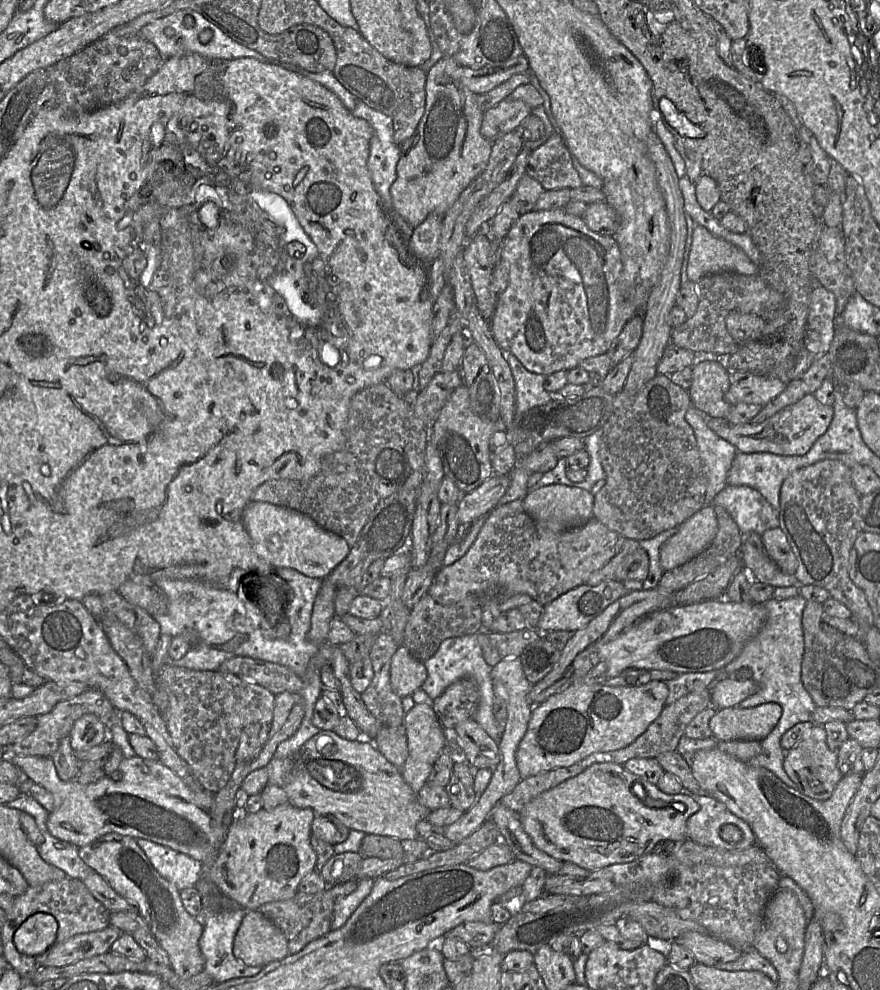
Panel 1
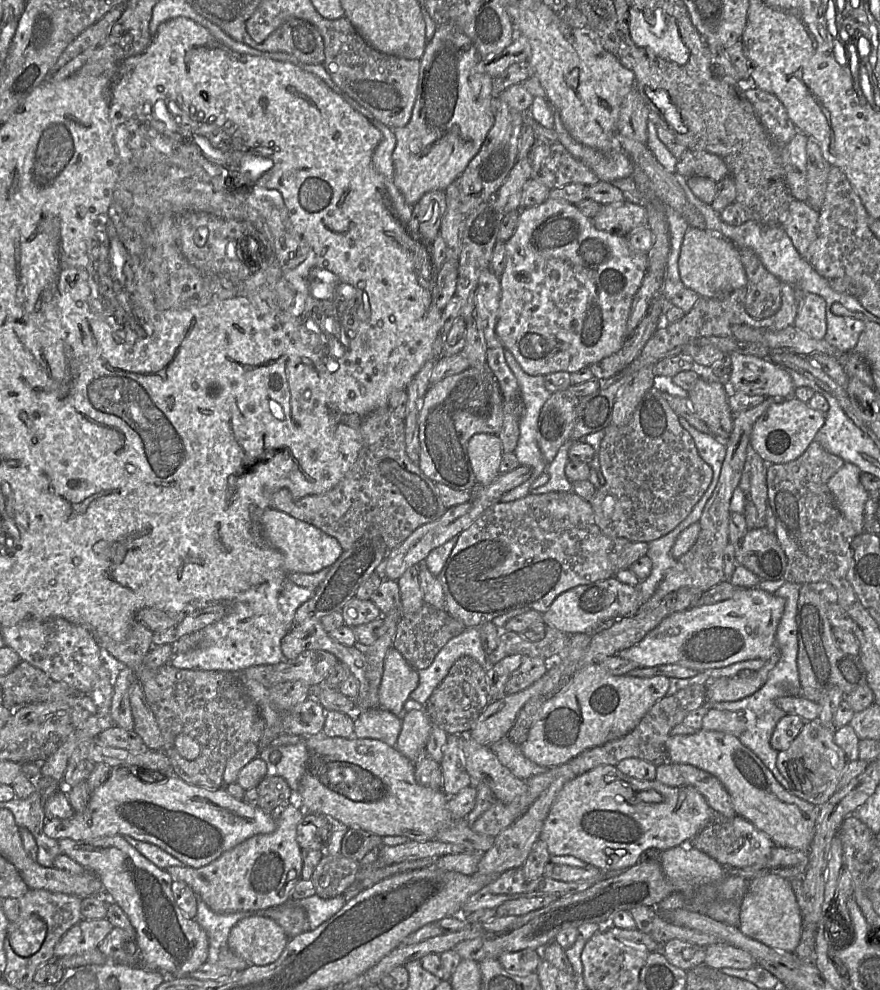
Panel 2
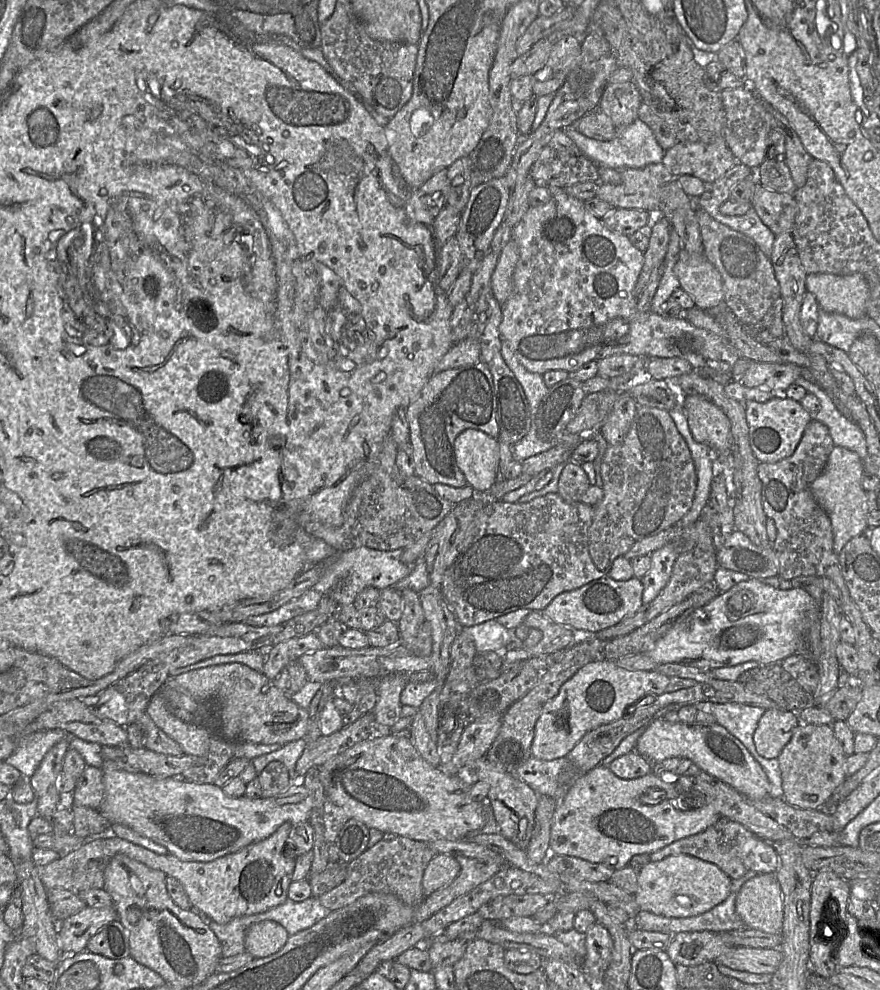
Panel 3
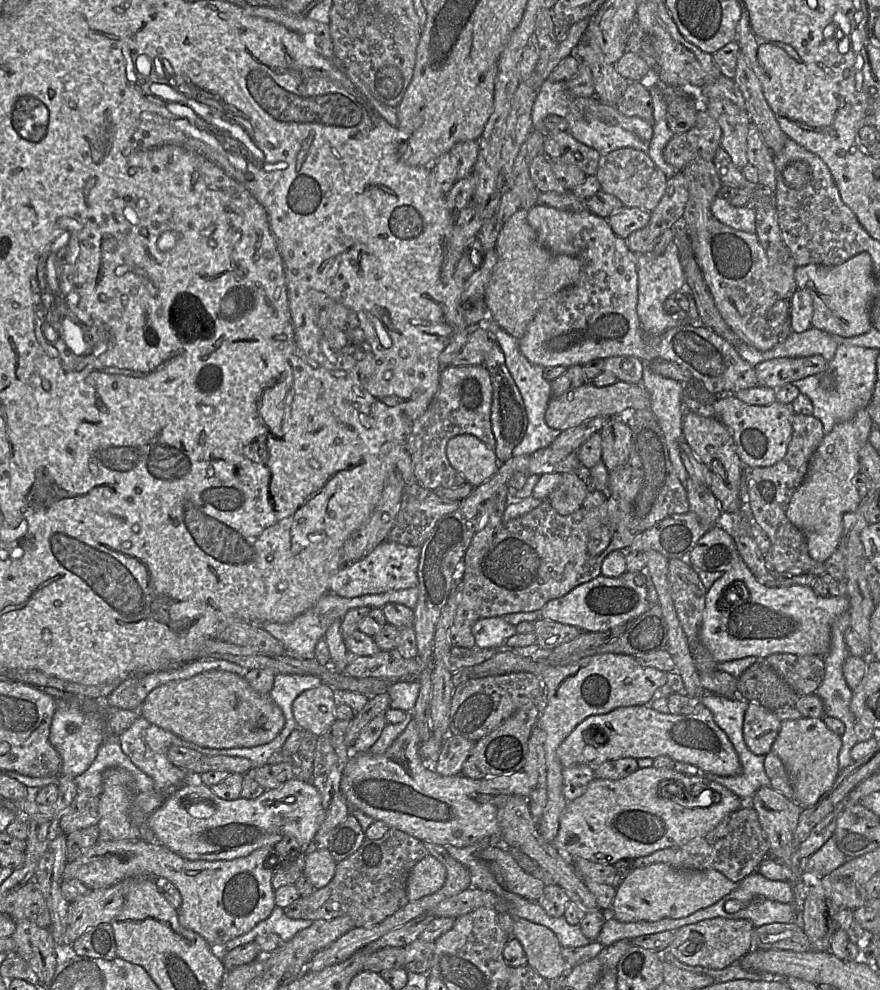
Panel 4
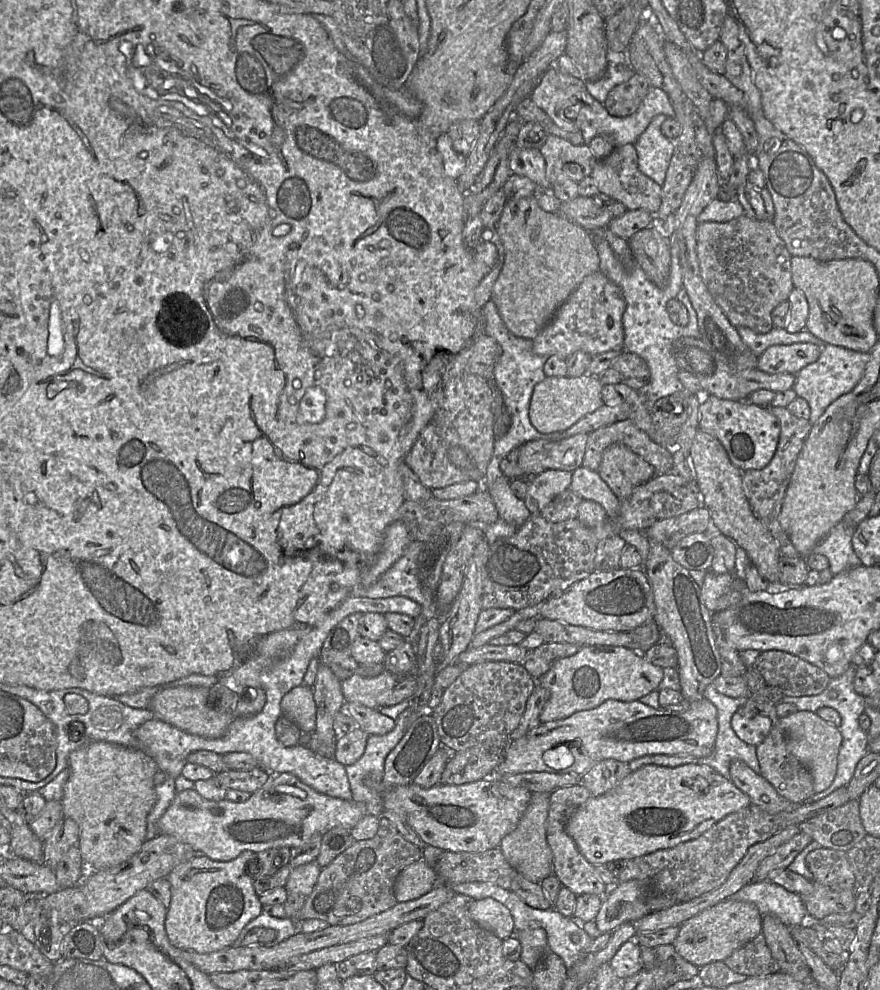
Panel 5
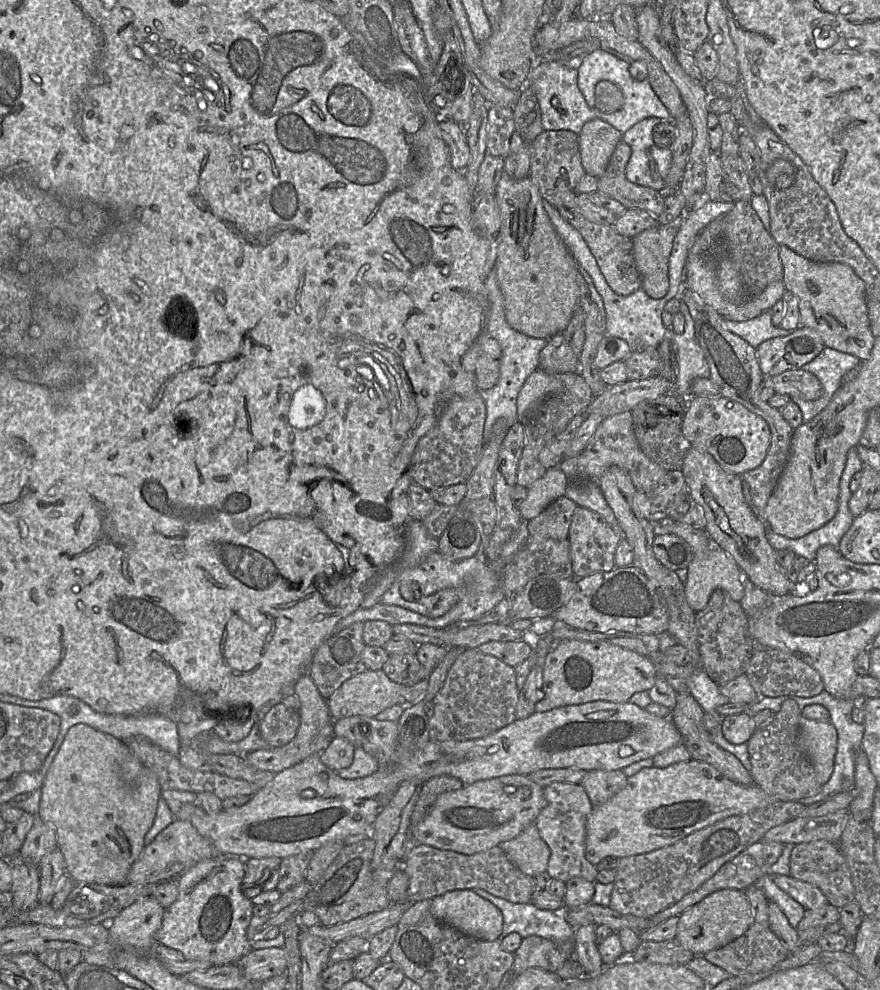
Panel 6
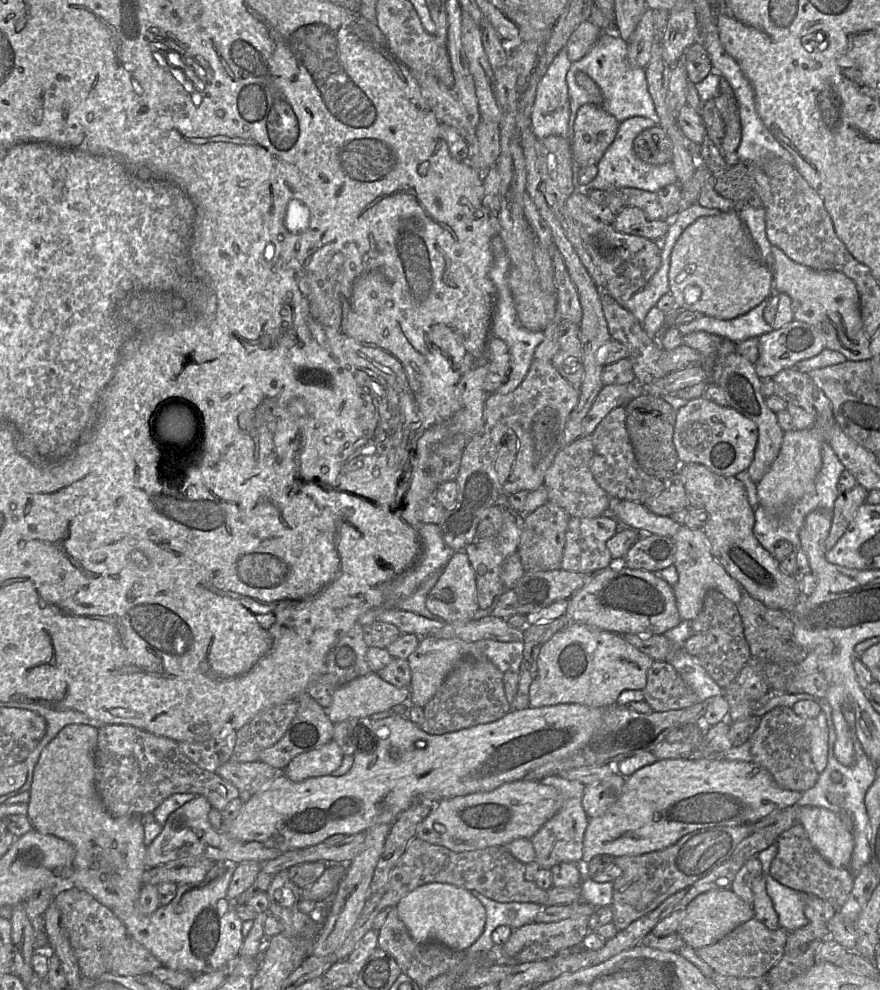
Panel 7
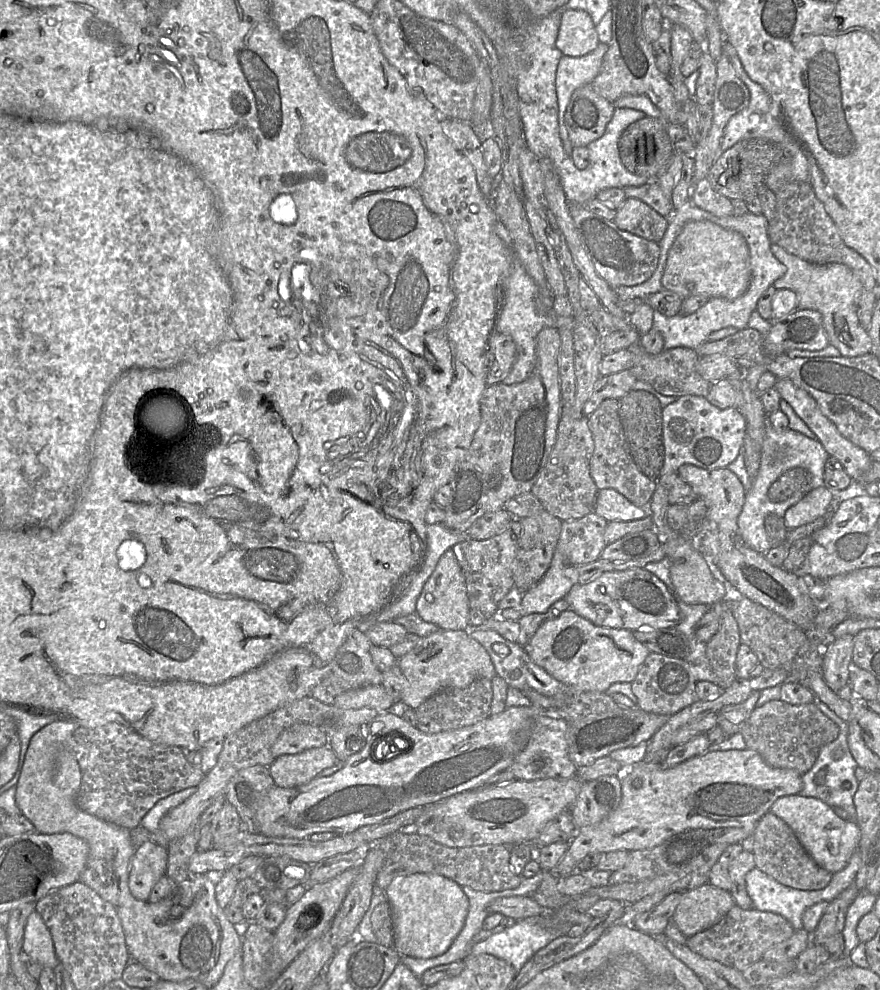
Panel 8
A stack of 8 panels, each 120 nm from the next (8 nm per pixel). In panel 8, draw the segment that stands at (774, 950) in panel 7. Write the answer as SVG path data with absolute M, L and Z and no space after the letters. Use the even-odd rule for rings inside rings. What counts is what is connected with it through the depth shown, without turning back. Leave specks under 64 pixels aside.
M736 904L717 924L687 938L685 945L704 958L741 972L762 960L768 949L789 939L794 932L791 923L779 914L755 908L745 910Z

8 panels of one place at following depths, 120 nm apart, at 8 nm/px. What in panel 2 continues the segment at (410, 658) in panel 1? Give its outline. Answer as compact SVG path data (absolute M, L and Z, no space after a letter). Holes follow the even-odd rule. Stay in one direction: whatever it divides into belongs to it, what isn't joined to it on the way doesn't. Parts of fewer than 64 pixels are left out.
M391 647L384 660L379 687L379 708L399 715L418 684L418 671L405 660L397 649Z

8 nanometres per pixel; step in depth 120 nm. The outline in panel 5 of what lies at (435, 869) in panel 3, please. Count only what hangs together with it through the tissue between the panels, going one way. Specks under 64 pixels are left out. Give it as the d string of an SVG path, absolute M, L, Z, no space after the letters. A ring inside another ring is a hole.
M420 859L404 868L396 878L394 893L397 902L407 902L429 893L439 882L434 868Z

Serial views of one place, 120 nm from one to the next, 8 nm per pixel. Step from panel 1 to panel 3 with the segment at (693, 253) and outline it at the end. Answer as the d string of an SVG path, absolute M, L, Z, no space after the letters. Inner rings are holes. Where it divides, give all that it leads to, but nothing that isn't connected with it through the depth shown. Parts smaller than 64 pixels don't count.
M681 249L674 267L674 273L680 282L680 288L692 297L696 308L705 311L724 303L724 289L721 275L704 255L691 255Z

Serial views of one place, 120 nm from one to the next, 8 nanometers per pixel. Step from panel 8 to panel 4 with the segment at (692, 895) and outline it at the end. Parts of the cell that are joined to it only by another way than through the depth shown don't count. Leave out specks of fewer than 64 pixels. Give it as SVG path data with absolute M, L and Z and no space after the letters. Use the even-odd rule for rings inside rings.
M712 918L681 927L668 946L670 952L689 966L723 969L740 961L753 947L755 927L747 919Z

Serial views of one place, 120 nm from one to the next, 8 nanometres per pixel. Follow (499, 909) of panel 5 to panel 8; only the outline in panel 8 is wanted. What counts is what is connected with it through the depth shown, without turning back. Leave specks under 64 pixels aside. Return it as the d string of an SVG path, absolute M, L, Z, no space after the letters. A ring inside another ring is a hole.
M415 873L396 877L384 891L393 923L393 947L412 958L433 958L446 953L462 931L469 900L455 881L438 874Z

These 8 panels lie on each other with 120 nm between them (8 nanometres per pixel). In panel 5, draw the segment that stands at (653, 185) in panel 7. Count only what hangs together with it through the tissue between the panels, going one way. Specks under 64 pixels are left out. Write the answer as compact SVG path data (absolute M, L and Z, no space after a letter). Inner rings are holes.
M664 114L655 116L633 144L638 156L639 170L660 186L664 184L678 141L678 138L670 140L662 134L661 125L666 119Z

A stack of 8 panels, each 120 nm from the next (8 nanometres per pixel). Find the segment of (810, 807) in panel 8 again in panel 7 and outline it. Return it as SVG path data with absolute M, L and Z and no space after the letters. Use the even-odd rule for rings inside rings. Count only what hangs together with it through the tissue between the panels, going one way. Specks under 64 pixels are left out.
M799 806L799 819L820 855L836 868L848 868L854 847L852 833L838 814L826 808Z

